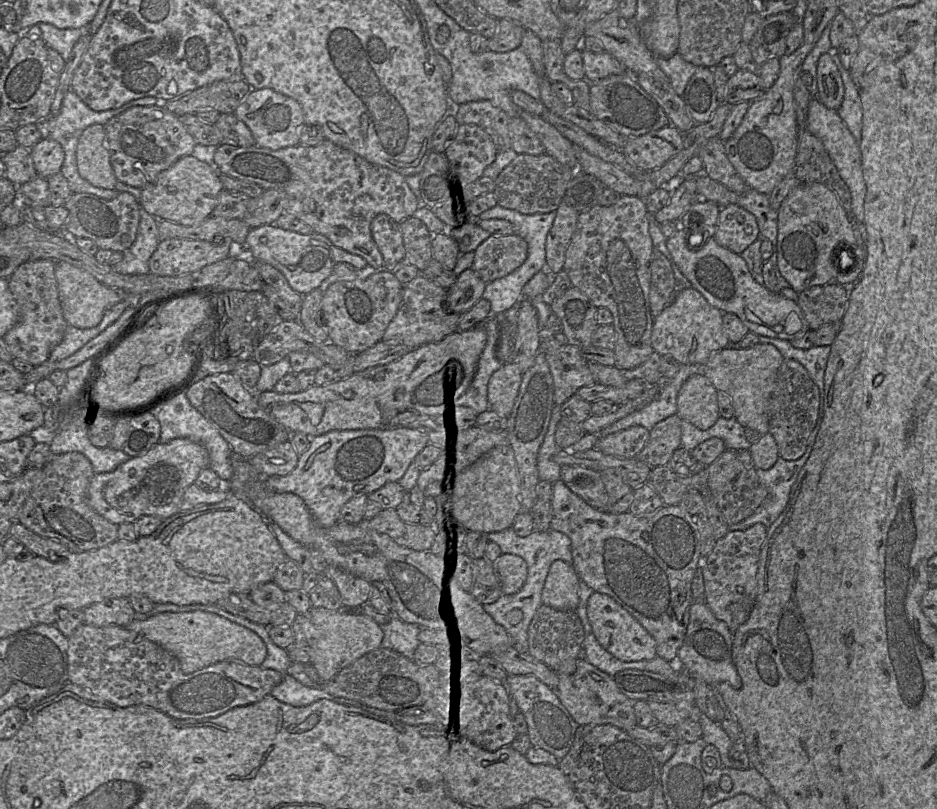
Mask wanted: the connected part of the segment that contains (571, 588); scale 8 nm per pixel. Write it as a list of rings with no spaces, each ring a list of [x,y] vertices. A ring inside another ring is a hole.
[[[555,560],[545,580],[542,603],[557,610],[576,611],[579,602],[579,581],[572,565]]]

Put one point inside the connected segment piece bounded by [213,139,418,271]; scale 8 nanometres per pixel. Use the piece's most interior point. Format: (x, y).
(333, 190)

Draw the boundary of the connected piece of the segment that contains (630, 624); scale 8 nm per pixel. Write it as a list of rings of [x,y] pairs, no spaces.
[[[599,592],[591,594],[587,601],[587,618],[598,643],[619,660],[652,660],[657,656],[654,638],[612,597]]]

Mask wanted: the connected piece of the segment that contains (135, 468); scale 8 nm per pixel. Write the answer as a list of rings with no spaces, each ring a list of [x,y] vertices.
[[[187,438],[155,444],[146,454],[131,457],[115,470],[98,473],[91,479],[88,504],[99,515],[117,526],[135,522],[142,516],[166,519],[181,511],[185,490],[209,466],[205,447]]]

